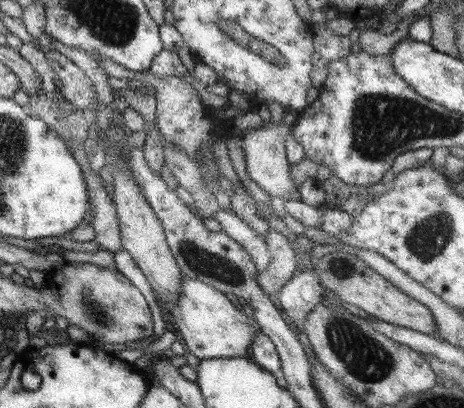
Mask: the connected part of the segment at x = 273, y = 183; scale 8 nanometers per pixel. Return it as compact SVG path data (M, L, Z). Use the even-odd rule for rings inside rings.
M268 122L261 127L242 133L241 147L246 160L246 172L250 178L272 196L280 196L284 201L291 199L294 189L298 189L290 179L291 166L286 159L285 140L286 135L291 132L293 122L289 125Z

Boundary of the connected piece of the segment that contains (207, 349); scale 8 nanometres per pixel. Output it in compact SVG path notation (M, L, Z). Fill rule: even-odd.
M182 276L180 299L171 306L171 314L175 320L178 337L186 348L201 360L209 358L232 358L248 356L248 348L256 333L262 334L262 329L254 319L248 318L240 303L230 301L230 298L218 293L198 280Z

